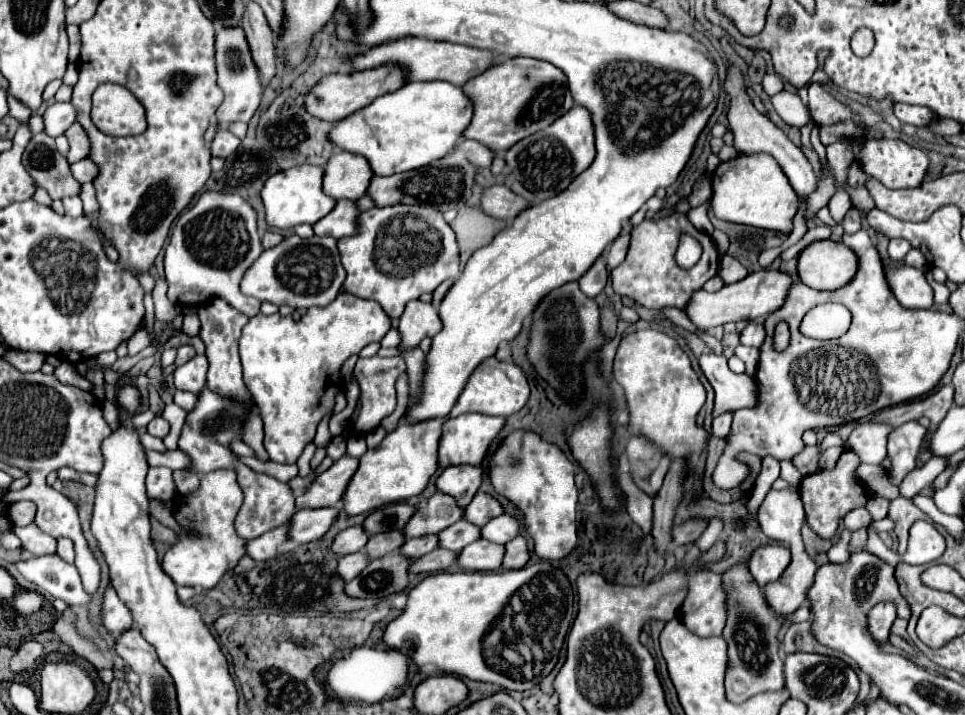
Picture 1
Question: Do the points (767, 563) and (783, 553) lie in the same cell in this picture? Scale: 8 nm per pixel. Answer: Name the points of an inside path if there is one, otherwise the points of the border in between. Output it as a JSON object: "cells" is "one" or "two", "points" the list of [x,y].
{"cells":"one","points":[[775,555]]}

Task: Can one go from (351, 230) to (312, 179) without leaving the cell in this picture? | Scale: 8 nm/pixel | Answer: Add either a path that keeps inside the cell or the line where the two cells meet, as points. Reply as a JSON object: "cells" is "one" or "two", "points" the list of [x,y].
{"cells":"two","points":[[313,225],[335,208],[338,199]]}

